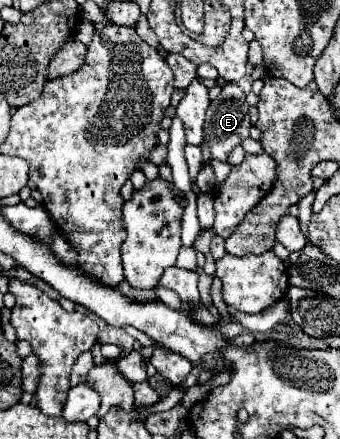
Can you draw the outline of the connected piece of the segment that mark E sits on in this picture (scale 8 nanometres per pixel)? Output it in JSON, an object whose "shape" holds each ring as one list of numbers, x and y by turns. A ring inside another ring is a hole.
{"shape":[[235,83,223,85,221,95,215,101,211,101,207,119,203,125,203,141,207,143,211,159,227,163,231,151,235,147,239,147,243,143,243,139,249,137,249,129,251,129,251,123,249,123,249,105,245,103,245,93]]}

